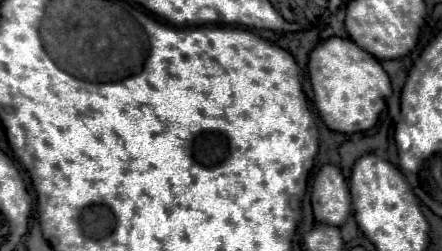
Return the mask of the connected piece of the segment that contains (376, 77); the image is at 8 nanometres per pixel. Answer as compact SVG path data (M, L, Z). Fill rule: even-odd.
M328 38L318 44L314 48L314 68L310 52L308 72L314 90L314 104L326 126L336 132L354 134L372 128L386 106L386 98L392 94L390 78L380 62L348 38Z

